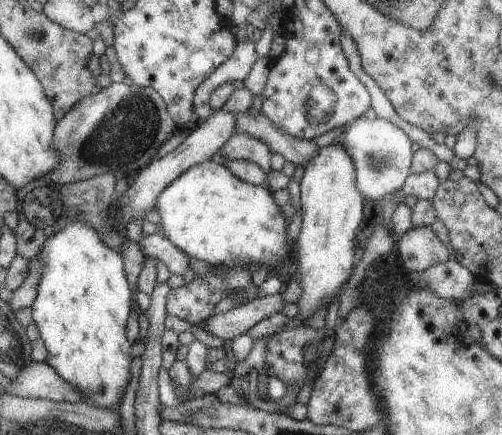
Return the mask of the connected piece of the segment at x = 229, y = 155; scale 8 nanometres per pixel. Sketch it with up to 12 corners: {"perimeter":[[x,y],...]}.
{"perimeter":[[234,133],[218,149],[225,161],[256,163],[270,171],[270,149],[260,139]]}

